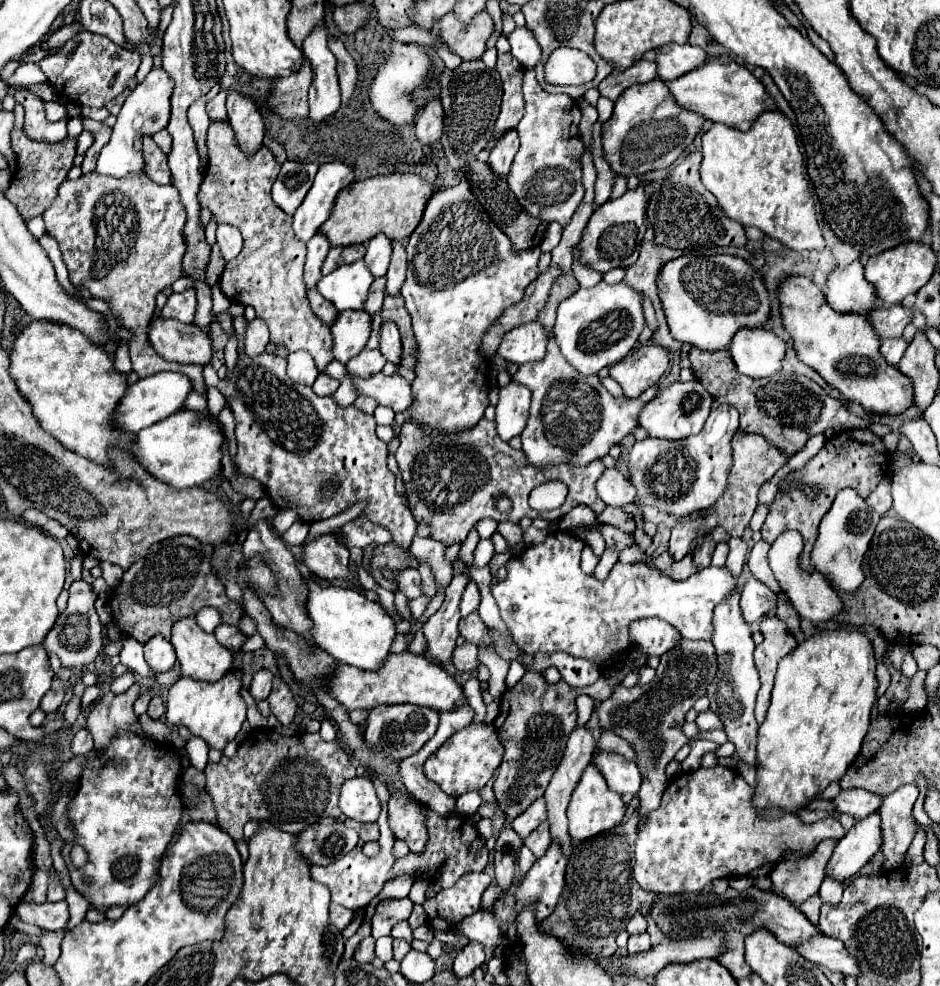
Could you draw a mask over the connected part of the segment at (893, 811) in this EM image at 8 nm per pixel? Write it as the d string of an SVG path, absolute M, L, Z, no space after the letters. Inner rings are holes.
M904 784L902 788L898 788L890 796L886 796L882 806L880 806L882 836L884 836L882 852L886 856L886 862L882 866L884 872L888 872L892 868L898 868L904 862L904 854L906 854L906 850L908 850L910 842L912 842L912 836L914 836L914 818L910 814L912 814L912 806L914 806L916 798L918 798L918 788L914 784Z

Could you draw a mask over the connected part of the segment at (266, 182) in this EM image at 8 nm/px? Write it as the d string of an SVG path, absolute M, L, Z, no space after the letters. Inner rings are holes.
M228 120L210 122L206 134L208 168L204 172L198 202L208 208L216 224L240 228L244 246L236 258L226 262L220 276L220 290L230 302L252 306L270 330L270 342L288 352L306 350L312 354L318 370L332 360L330 328L310 312L306 284L302 278L306 246L292 232L292 216L282 212L270 196L270 188L280 172L280 164L268 146L258 152L242 152L234 140Z

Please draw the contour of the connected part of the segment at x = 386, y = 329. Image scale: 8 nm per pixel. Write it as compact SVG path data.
M384 322L380 330L380 352L384 354L386 360L394 362L396 366L400 364L400 352L402 352L402 342L398 334L398 326L394 322Z

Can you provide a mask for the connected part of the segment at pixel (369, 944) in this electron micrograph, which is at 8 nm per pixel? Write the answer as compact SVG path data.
M372 936L364 938L364 940L358 944L358 948L356 948L356 952L354 952L354 960L356 960L356 962L372 962L372 960L374 960L374 938L372 938Z

